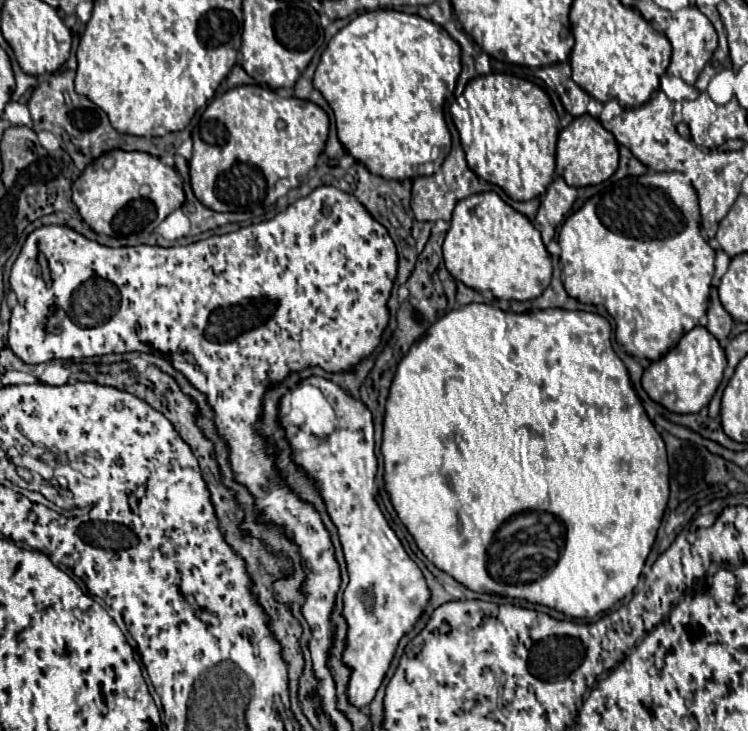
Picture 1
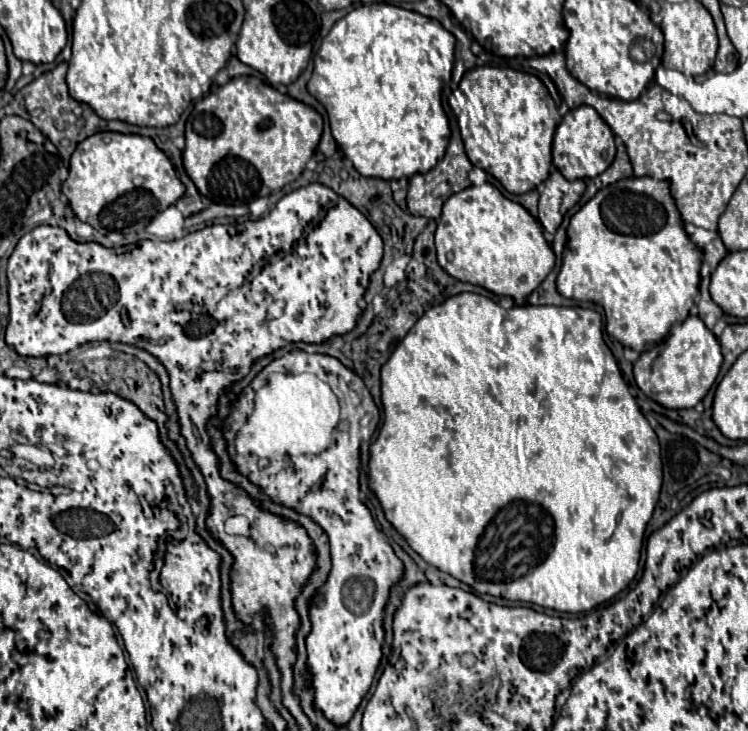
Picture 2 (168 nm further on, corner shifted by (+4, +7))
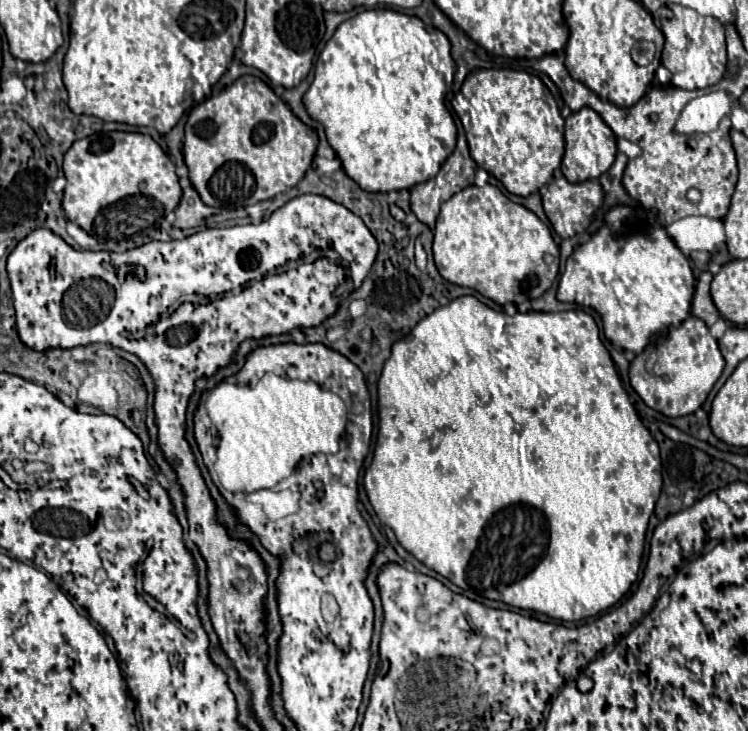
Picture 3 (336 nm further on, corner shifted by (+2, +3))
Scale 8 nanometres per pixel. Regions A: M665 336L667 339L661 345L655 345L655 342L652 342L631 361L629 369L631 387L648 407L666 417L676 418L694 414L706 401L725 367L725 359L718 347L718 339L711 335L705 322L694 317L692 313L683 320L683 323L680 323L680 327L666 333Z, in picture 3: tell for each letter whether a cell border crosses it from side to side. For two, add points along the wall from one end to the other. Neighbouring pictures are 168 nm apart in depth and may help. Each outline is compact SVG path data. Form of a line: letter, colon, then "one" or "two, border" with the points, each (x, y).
A: one

